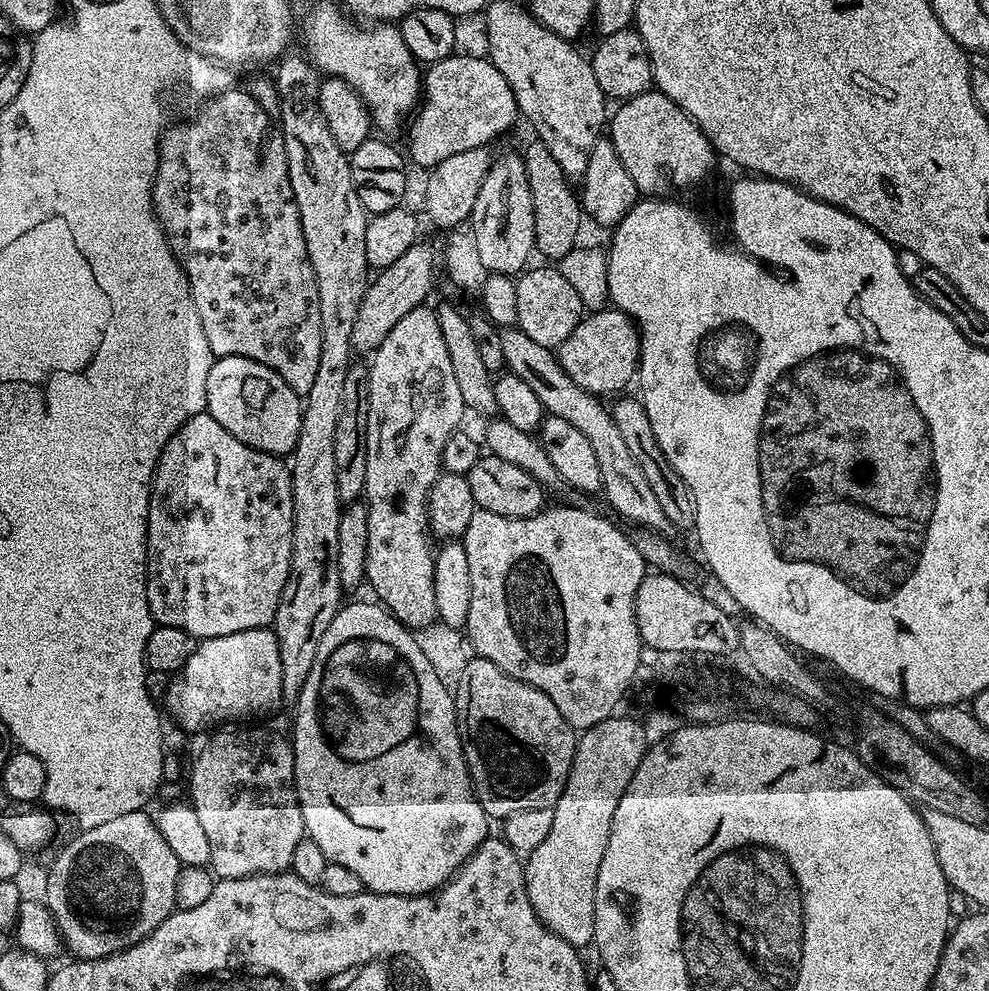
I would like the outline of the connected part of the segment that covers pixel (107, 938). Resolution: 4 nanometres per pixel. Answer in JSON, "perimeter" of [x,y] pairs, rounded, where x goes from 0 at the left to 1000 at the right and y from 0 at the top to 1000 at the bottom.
{"perimeter":[[[143,817],[132,819],[131,821],[123,821],[123,825],[115,825],[112,829],[103,829],[103,834],[95,834],[94,836],[86,836],[77,844],[61,861],[57,864],[57,869],[53,872],[53,877],[49,880],[49,889],[44,892],[43,911],[48,912],[51,922],[55,926],[55,930],[61,939],[61,948],[64,956],[69,957],[72,963],[79,969],[98,969],[99,967],[107,967],[114,965],[120,961],[125,961],[131,955],[135,955],[140,951],[144,951],[146,945],[150,945],[160,934],[164,934],[164,930],[179,915],[178,912],[178,895],[182,892],[182,879],[184,873],[180,866],[176,866],[176,858],[172,858],[172,854],[168,850],[168,846],[164,846],[164,842],[160,838],[157,826],[153,822],[149,823],[149,818]]]}

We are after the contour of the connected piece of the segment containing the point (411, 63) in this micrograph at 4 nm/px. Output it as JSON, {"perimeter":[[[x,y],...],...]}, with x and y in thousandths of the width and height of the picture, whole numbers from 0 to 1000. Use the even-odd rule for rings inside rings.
{"perimeter":[[[328,4],[308,18],[307,44],[311,47],[310,60],[321,74],[332,79],[343,79],[353,85],[372,108],[372,116],[381,130],[400,133],[404,124],[406,129],[426,104],[426,66],[411,50],[411,42],[406,42],[403,27],[392,22],[365,26],[343,7],[340,8]]]}

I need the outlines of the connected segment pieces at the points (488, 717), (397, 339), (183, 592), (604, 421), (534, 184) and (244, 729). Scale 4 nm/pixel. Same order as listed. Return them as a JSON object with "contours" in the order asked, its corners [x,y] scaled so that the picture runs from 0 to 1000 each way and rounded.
{"contours":[[[[484,664],[472,667],[459,705],[473,783],[490,821],[509,825],[528,817],[561,815],[574,788],[584,746],[564,720],[564,712],[548,696],[516,684],[499,668]]],[[[426,309],[415,313],[411,321],[402,324],[386,341],[380,354],[375,356],[372,368],[372,421],[370,422],[370,490],[367,504],[372,511],[372,526],[374,527],[374,547],[370,551],[370,582],[371,592],[380,596],[379,604],[395,618],[397,624],[414,636],[424,636],[435,633],[442,625],[439,597],[439,545],[433,531],[433,501],[442,482],[447,478],[447,458],[451,450],[451,442],[459,438],[466,431],[465,423],[471,419],[467,406],[467,394],[463,394],[463,384],[459,381],[459,372],[455,370],[455,357],[451,353],[451,345],[447,342],[447,329],[443,329],[443,321],[436,310]]],[[[204,415],[199,420],[190,421],[168,446],[162,464],[158,467],[158,477],[154,480],[154,497],[150,512],[150,585],[148,586],[148,607],[158,630],[180,632],[188,640],[197,642],[199,647],[220,644],[229,640],[241,640],[245,636],[270,634],[276,629],[281,616],[281,603],[289,591],[295,566],[295,536],[297,535],[297,511],[295,510],[295,473],[284,461],[249,450],[241,446],[229,430]]],[[[515,330],[507,334],[506,340],[513,374],[528,381],[528,385],[532,385],[532,390],[544,398],[551,417],[572,422],[576,430],[584,430],[584,434],[593,438],[593,446],[597,446],[601,462],[605,462],[609,501],[615,504],[616,511],[628,521],[626,524],[636,525],[643,529],[639,531],[664,539],[674,538],[677,530],[669,510],[665,508],[661,494],[657,494],[657,486],[653,486],[653,478],[649,478],[649,470],[645,470],[641,458],[637,458],[637,450],[633,450],[625,430],[621,430],[618,415],[607,409],[608,401],[584,390],[584,385],[580,385],[580,381],[568,373],[563,356],[552,349],[544,349],[544,345],[540,345],[540,341],[536,341],[528,332]]],[[[539,140],[537,144],[528,150],[528,156],[532,168],[532,180],[536,184],[536,200],[540,204],[541,253],[545,257],[547,254],[554,261],[551,263],[565,264],[583,249],[582,237],[586,234],[586,222],[588,223],[588,203],[572,176],[568,176],[568,168],[564,168],[560,155],[552,151],[547,141]]],[[[231,733],[215,738],[194,771],[192,810],[212,850],[210,872],[223,888],[263,884],[266,880],[292,879],[301,850],[309,846],[305,812],[299,800],[299,774],[294,746],[288,740],[286,743],[271,735],[251,734],[255,733]]]]}

